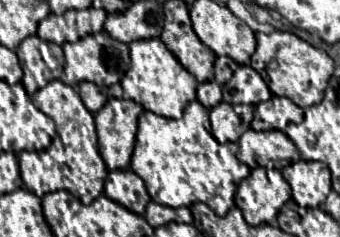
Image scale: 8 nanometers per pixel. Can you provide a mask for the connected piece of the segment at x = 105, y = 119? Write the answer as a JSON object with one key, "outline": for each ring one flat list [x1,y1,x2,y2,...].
{"outline":[[108,99,106,105,94,113,98,149,106,163,112,169,126,169,134,151,136,123,142,107,130,99]]}

